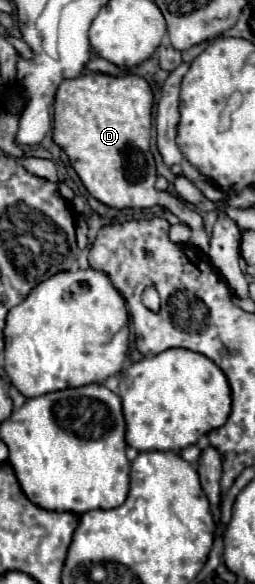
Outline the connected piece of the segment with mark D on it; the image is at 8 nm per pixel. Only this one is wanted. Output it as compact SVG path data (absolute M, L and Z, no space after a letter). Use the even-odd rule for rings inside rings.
M86 72L78 78L64 80L58 86L56 100L54 100L54 142L60 144L60 148L68 154L82 184L96 200L100 200L106 206L118 208L118 210L164 206L192 228L192 238L188 244L206 254L208 236L202 230L202 216L198 212L194 212L192 208L188 208L182 198L176 198L154 186L158 172L156 172L154 156L150 152L152 104L154 104L154 100L152 100L152 90L150 90L148 82L134 74L110 76L110 74L100 74L100 72Z

